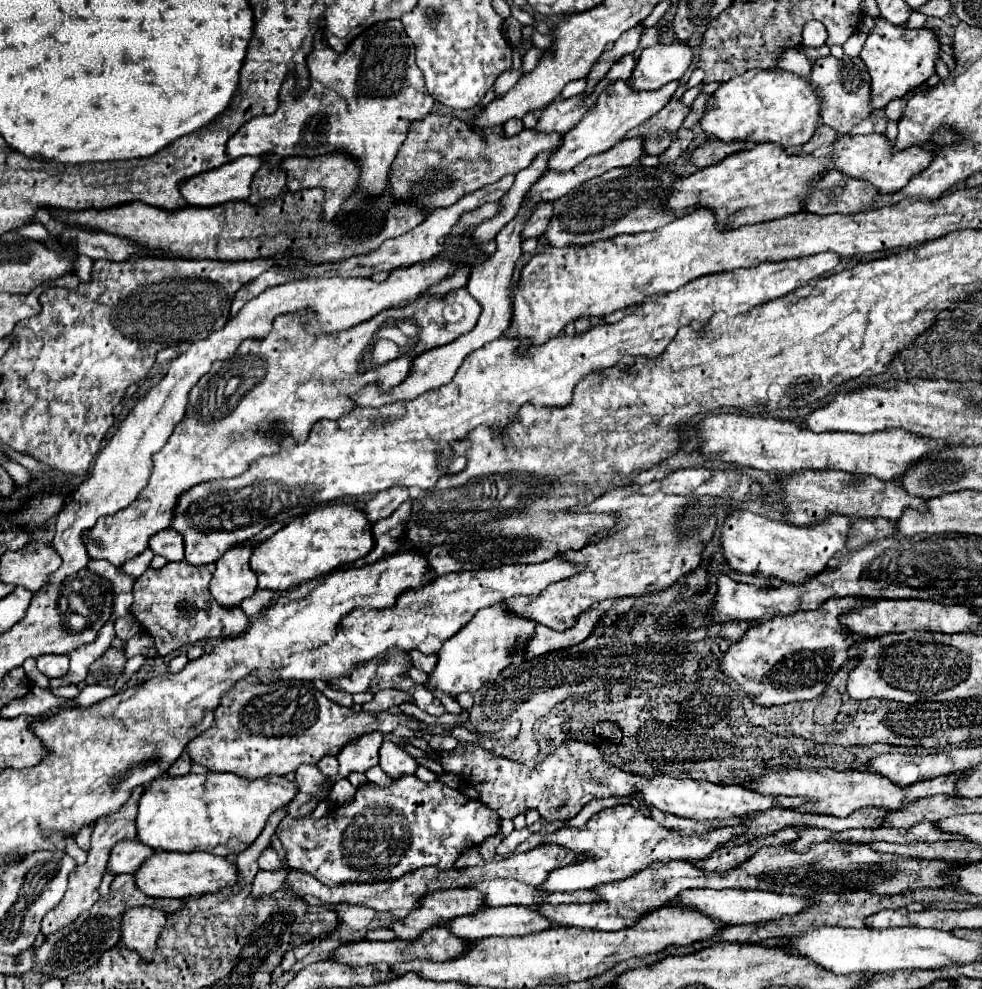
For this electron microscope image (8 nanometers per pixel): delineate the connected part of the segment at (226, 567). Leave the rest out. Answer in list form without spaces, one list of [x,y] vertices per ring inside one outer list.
[[[239,544],[237,548],[229,548],[229,552],[225,552],[225,556],[221,556],[221,560],[215,562],[215,572],[209,584],[209,592],[213,594],[213,598],[223,604],[223,606],[239,606],[241,600],[253,596],[255,588],[257,588],[257,574],[251,570],[249,566],[249,556],[253,552],[253,546],[245,546]]]

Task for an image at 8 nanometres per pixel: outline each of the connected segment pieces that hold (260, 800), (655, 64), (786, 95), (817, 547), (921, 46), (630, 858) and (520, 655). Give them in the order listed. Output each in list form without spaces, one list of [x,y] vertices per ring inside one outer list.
[[[187,774],[179,778],[159,778],[147,786],[139,800],[137,838],[155,848],[169,852],[211,852],[217,856],[241,854],[249,848],[267,818],[289,804],[297,786],[285,776],[265,776],[257,780],[237,774]]]
[[[657,44],[639,52],[637,66],[629,78],[631,90],[657,90],[679,80],[691,64],[691,48],[687,44]]]
[[[749,70],[741,76],[735,76],[733,80],[723,82],[711,94],[699,124],[709,138],[717,138],[723,142],[733,142],[733,140],[753,142],[753,144],[775,142],[775,144],[781,144],[781,148],[785,150],[793,150],[793,146],[803,146],[805,142],[811,140],[819,124],[819,108],[821,108],[821,100],[805,78],[787,70]]]
[[[735,510],[723,524],[721,540],[729,566],[741,574],[753,574],[763,578],[777,578],[789,584],[803,584],[811,576],[821,574],[835,552],[845,550],[847,532],[853,518],[829,516],[813,528],[799,528],[769,520],[749,510]]]
[[[879,18],[875,30],[869,34],[859,58],[865,62],[871,76],[871,108],[885,108],[891,100],[903,98],[911,90],[925,84],[935,74],[935,60],[939,58],[939,36],[933,30],[905,30]]]
[[[619,804],[595,814],[581,828],[561,828],[559,832],[547,836],[545,844],[561,844],[565,848],[573,848],[579,854],[587,854],[589,858],[581,864],[571,864],[561,870],[553,870],[541,890],[547,892],[573,892],[573,890],[593,890],[607,882],[617,882],[623,878],[641,872],[649,864],[669,862],[669,860],[707,860],[713,852],[717,852],[723,844],[737,838],[741,828],[719,828],[707,832],[703,836],[691,834],[681,836],[675,830],[667,830],[659,826],[651,816],[645,816],[631,804]]]
[[[503,602],[479,610],[473,620],[465,624],[461,632],[457,632],[457,636],[443,642],[437,654],[439,662],[429,674],[429,684],[425,688],[443,690],[449,696],[477,692],[477,688],[493,682],[507,666],[519,666],[525,662],[525,650],[529,640],[535,636],[535,626],[537,622],[513,614]]]

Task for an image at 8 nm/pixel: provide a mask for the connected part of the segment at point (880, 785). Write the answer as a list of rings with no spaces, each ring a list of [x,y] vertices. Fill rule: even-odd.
[[[797,768],[797,770],[781,770],[775,774],[767,774],[759,778],[753,786],[753,790],[761,794],[773,794],[773,796],[801,796],[811,802],[801,806],[801,812],[821,812],[821,814],[831,814],[831,816],[849,816],[851,812],[859,808],[889,808],[897,810],[903,808],[905,804],[925,798],[931,794],[955,794],[957,792],[957,780],[963,774],[947,774],[939,776],[933,780],[917,782],[913,786],[899,786],[893,784],[889,778],[873,772],[857,772],[857,770],[847,770],[847,772],[837,772],[829,768],[821,770],[811,770],[811,768]],[[815,800],[815,802],[813,802]]]

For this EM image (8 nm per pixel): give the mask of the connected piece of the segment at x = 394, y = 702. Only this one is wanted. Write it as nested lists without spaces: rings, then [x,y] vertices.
[[[383,690],[383,692],[377,692],[375,698],[363,706],[363,710],[369,710],[371,712],[383,712],[383,710],[389,710],[391,706],[401,706],[403,702],[413,702],[413,696],[409,692],[399,692],[399,690]]]

